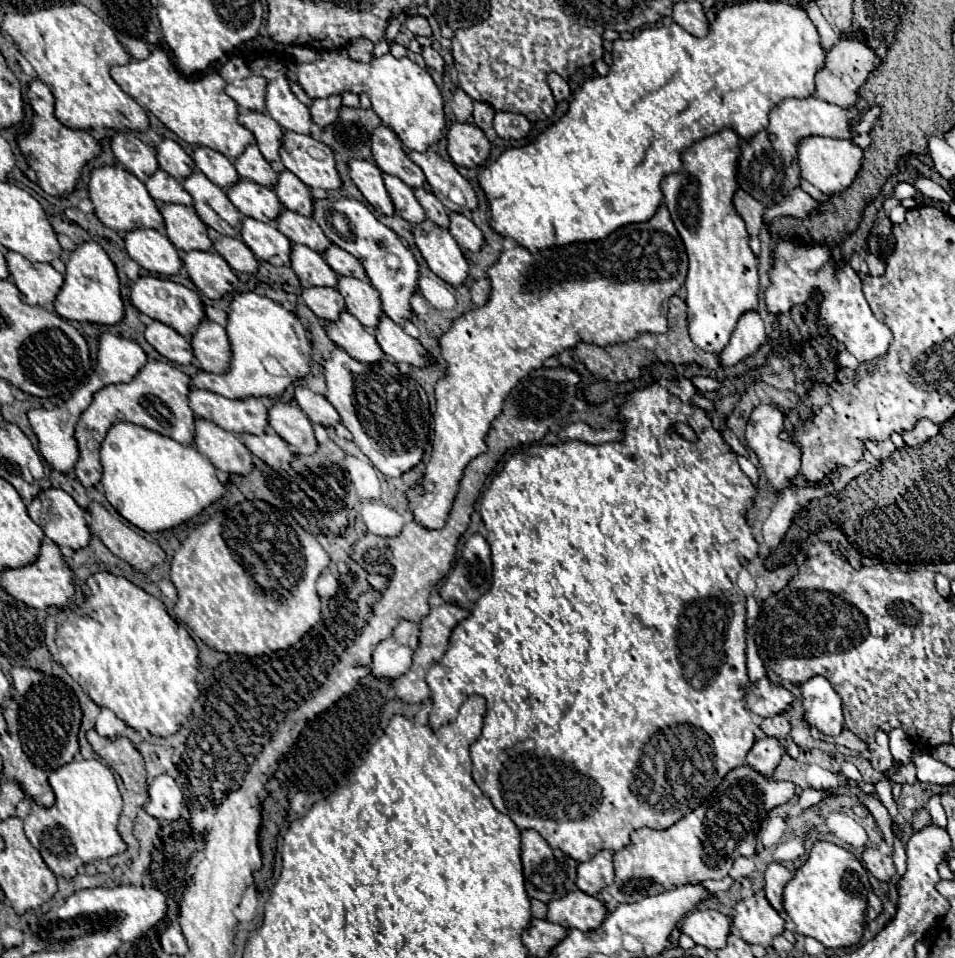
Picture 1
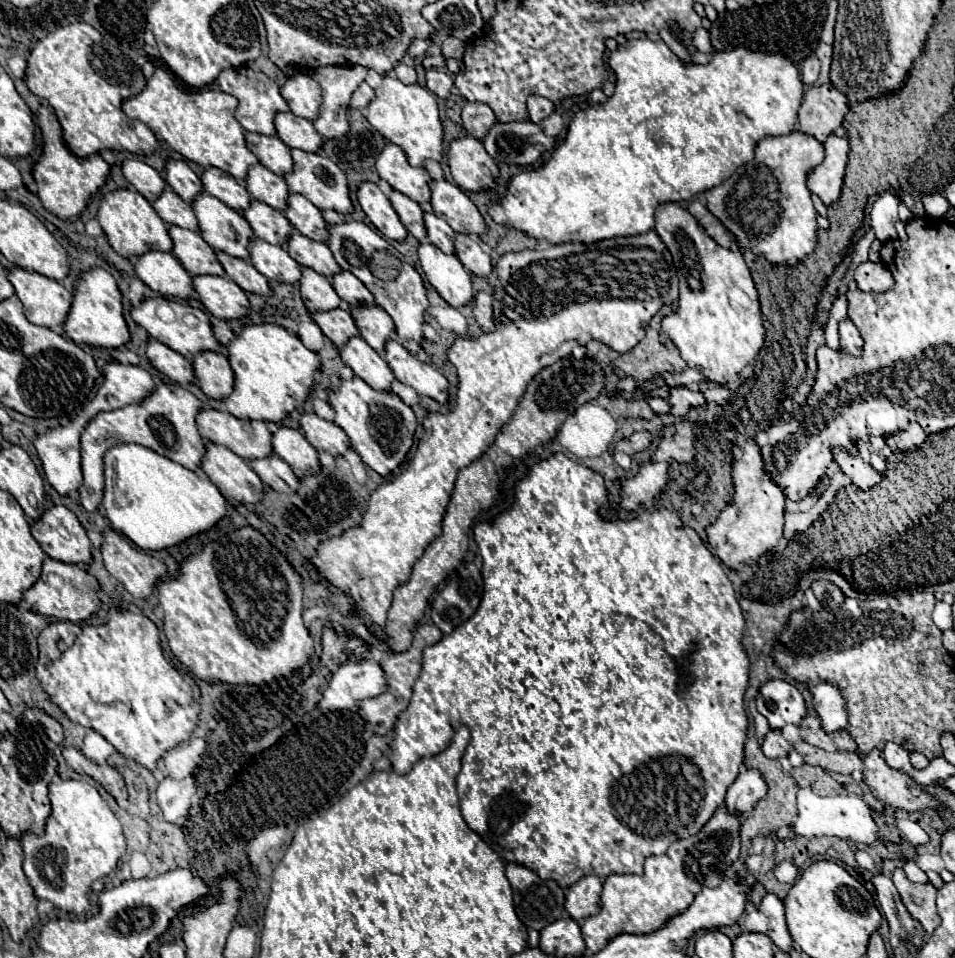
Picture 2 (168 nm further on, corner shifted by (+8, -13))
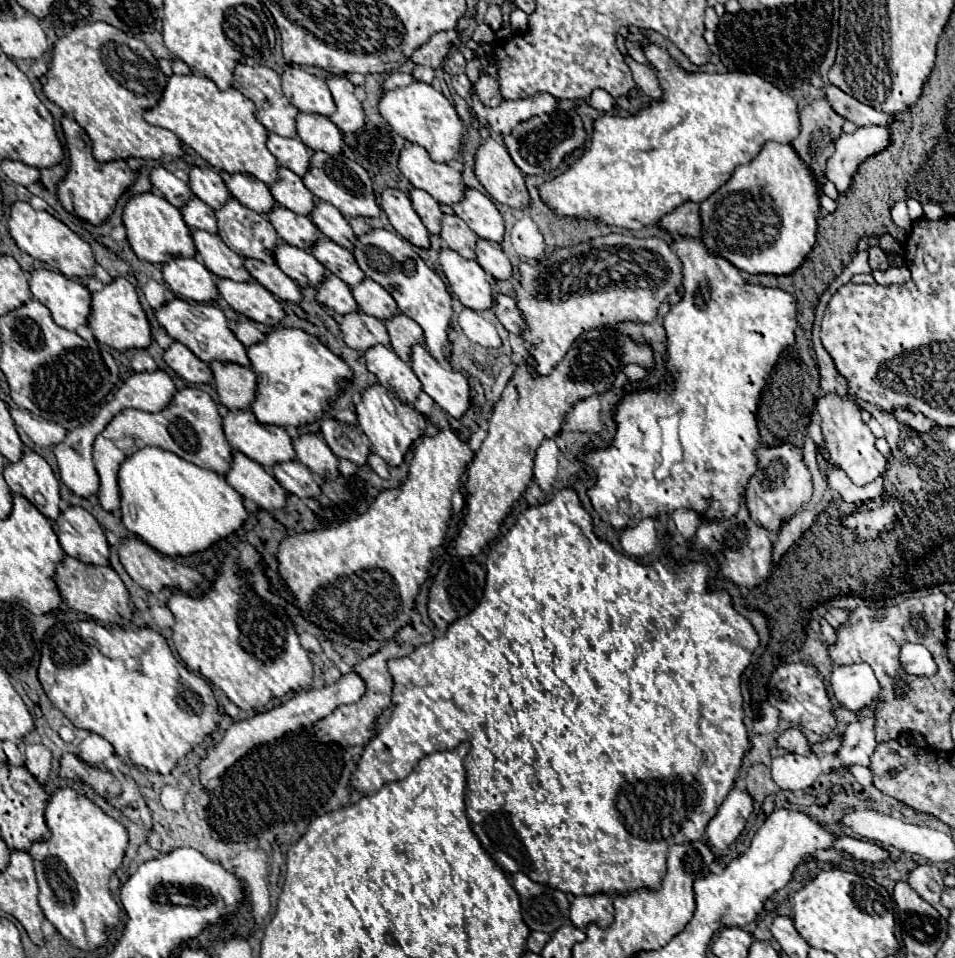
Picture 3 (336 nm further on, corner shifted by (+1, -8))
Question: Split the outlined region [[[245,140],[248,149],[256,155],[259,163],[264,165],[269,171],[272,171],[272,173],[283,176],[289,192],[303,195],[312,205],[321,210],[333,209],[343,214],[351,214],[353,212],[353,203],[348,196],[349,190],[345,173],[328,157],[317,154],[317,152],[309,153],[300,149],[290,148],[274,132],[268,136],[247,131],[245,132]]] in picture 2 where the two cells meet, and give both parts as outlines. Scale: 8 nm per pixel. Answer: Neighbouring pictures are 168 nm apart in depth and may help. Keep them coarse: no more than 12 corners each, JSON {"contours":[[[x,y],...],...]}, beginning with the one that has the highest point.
{"contours":[[[247,131],[248,149],[272,173],[292,171],[291,148],[274,132]],[[291,148],[289,192],[321,210],[353,212],[345,173]]]}

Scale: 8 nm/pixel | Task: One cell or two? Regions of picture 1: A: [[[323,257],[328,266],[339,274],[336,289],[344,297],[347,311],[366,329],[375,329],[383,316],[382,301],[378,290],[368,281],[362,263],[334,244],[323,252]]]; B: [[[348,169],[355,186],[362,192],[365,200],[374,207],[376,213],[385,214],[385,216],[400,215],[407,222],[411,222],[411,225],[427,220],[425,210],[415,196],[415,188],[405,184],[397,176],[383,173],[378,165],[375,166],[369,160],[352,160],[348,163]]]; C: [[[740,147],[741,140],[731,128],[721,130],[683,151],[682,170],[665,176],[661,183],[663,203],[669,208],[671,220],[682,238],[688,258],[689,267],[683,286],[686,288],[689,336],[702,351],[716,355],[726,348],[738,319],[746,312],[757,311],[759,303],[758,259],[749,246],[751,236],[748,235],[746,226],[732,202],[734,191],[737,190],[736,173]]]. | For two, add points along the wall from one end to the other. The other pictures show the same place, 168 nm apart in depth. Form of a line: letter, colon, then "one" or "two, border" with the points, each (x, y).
A: two, border (339, 277), (342, 275), (352, 275), (359, 279), (367, 280)
B: two, border (383, 173), (382, 178), (385, 189), (391, 199), (395, 214)
C: one

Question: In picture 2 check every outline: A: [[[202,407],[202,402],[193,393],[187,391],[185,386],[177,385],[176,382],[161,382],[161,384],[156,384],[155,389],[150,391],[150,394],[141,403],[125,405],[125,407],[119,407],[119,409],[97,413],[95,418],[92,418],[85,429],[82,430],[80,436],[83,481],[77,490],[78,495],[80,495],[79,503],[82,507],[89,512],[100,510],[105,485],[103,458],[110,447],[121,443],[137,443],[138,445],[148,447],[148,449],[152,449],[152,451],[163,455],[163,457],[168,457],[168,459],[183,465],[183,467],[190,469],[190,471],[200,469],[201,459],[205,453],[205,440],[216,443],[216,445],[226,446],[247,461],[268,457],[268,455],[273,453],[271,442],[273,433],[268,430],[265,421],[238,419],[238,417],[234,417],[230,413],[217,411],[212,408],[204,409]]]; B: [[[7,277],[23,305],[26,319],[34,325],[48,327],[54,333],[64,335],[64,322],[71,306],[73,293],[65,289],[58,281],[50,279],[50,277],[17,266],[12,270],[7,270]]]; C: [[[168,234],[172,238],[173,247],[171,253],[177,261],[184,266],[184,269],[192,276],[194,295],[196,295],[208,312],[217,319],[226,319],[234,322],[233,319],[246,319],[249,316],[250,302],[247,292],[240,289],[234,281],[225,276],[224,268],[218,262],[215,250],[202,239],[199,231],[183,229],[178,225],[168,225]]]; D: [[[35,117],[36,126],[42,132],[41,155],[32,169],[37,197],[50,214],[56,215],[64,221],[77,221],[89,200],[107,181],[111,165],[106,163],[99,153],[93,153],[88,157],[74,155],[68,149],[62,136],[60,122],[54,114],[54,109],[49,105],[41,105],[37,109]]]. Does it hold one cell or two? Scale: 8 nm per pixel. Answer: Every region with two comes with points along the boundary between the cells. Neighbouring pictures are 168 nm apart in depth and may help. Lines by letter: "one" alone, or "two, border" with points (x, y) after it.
A: two, border (202, 408), (196, 414), (194, 420), (199, 435), (204, 440)
B: one
C: two, border (193, 276), (195, 274), (217, 274), (224, 276)
D: one

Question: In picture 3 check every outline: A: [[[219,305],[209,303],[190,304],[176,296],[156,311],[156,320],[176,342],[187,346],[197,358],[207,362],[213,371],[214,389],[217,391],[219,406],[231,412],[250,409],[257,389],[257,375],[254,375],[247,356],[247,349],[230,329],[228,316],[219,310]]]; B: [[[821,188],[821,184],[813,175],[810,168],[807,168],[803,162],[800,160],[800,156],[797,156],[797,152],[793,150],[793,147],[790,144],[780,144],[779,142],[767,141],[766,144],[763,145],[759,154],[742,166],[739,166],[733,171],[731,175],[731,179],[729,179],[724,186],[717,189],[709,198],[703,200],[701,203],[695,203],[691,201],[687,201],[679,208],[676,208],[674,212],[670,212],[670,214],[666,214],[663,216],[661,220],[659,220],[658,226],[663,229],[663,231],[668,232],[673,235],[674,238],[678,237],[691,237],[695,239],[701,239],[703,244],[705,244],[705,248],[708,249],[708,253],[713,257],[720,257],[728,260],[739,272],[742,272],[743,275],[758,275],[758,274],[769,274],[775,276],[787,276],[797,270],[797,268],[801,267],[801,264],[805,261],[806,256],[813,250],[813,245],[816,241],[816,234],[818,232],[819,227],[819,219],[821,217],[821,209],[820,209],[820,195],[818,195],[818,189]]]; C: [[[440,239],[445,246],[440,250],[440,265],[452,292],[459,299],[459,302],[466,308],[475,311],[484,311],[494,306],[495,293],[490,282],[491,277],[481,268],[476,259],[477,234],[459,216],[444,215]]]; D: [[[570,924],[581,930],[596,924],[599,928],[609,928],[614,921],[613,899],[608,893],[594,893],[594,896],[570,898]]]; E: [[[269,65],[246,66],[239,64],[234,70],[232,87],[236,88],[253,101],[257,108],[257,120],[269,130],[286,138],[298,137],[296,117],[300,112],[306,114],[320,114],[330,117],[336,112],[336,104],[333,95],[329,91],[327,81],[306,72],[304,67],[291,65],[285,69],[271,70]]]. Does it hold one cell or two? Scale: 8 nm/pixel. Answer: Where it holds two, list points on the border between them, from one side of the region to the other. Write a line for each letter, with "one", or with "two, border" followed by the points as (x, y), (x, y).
A: two, border (209, 364), (217, 360), (230, 361), (246, 367), (250, 366)
B: two, border (699, 203), (700, 221), (700, 238)
C: two, border (444, 247), (453, 249), (469, 259), (476, 259)
D: one
E: two, border (280, 72), (281, 91), (299, 112)

